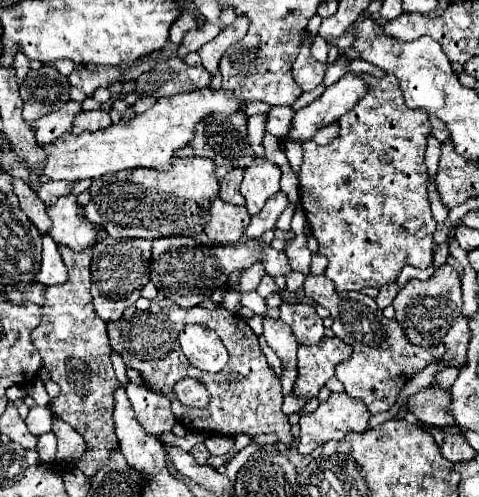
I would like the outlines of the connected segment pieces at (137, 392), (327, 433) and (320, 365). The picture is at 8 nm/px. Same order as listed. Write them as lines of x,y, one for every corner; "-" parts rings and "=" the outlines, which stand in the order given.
127,385
127,397
133,405
135,417
149,435
161,435
175,427
177,419
171,413
171,401
149,389
149,385
=
345,391
331,393
331,397
317,407
317,411
307,413
307,415
301,415
301,419
299,419
301,439
297,443
297,453
309,455
315,447
319,447
319,445
323,445
323,443
327,443
331,439
343,439
351,431
363,433
367,429
369,417
371,415
365,413
365,407
361,405
361,401
353,401
=
323,337
319,345
305,347
299,345
297,351
297,381
293,385
293,395
311,399
319,395
319,389
333,377
335,367
351,357
351,345
337,337

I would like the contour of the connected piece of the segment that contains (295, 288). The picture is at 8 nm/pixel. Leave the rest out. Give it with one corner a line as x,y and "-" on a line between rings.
291,271
286,278
285,291
289,291
289,293
295,293
297,297
299,297
300,303
309,304
315,307
317,303
315,303
313,300
310,300
305,296
303,291
301,291
302,284
304,283
306,277
307,276
303,275
303,273

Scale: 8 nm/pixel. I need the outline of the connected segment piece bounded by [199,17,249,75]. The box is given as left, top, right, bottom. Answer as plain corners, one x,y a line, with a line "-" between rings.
237,17
233,21
233,25
225,27
213,41
209,41
207,45
203,45
199,49
199,55
201,55
201,65
211,73
215,75
217,73
217,65
219,65
219,59
221,55
225,53
225,49
229,45
233,45
233,41
239,41
245,33
247,33
247,21
243,17

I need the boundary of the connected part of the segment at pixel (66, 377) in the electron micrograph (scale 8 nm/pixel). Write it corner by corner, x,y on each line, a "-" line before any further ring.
59,245
63,263
69,269
69,281
65,285
47,287
43,319
39,327
33,329
31,339
37,347
43,367
49,377
61,387
61,393
49,403
49,409
55,417
69,423
85,439
85,453
81,457
79,469
93,481
99,469
113,451
119,449
119,439
115,435
113,421
113,393
121,385
111,367
111,345
107,337
107,323
97,317
91,297
91,249
73,253
67,245

